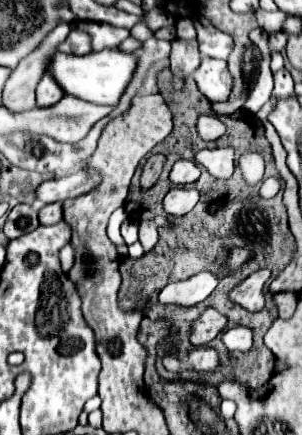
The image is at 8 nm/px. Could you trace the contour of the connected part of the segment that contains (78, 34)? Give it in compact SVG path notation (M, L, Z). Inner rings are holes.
M73 29L67 37L65 43L59 45L61 53L69 53L69 55L87 55L91 53L91 37L89 33L85 33L83 29Z

